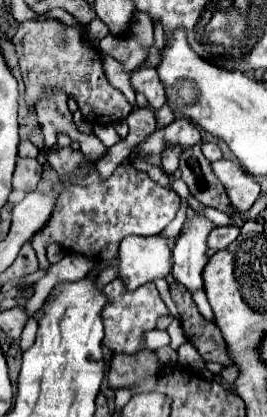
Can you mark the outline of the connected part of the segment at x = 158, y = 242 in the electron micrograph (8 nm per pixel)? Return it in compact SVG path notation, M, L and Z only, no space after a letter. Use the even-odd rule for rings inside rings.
M126 236L118 252L118 278L128 290L164 278L172 268L170 256L168 240L160 236Z

